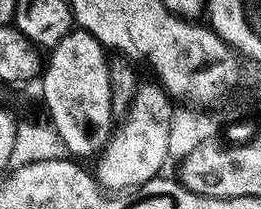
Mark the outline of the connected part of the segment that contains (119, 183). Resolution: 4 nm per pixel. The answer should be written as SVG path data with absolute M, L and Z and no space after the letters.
M141 83L129 103L125 116L115 123L114 129L95 159L94 177L105 191L132 192L157 177L169 161L167 145L170 139L170 120L173 114L171 97L157 83Z

